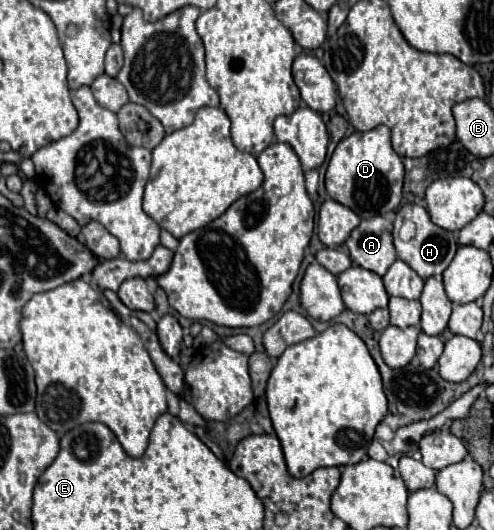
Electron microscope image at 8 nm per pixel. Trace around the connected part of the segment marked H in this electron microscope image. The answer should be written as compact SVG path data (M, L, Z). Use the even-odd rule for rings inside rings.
M407 203L403 205L399 211L397 211L397 219L395 219L395 229L393 229L393 237L395 237L395 249L397 249L397 255L399 259L403 259L413 271L417 271L419 277L427 279L427 277L433 277L433 275L441 275L451 259L455 257L455 251L457 251L457 233L451 233L447 229L441 229L437 227L431 219L429 219L429 213L421 207L421 205L415 205L415 203ZM405 219L411 219L415 221L417 225L417 235L411 239L411 241L401 241L397 237L399 233L399 227Z

